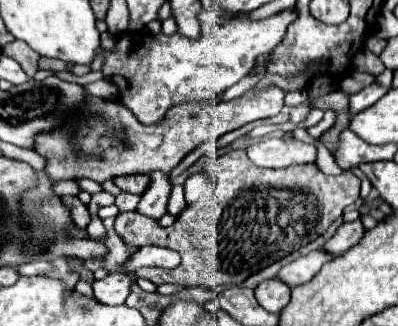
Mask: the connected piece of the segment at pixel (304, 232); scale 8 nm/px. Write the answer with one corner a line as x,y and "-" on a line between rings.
233,149
221,157
215,157
209,165
205,165
205,171
213,179
211,193
187,205
181,211
181,215
177,215
171,227
161,227
157,219
141,215
139,211
123,211
117,215
115,231
127,245
135,249
145,247
145,245
163,245
163,247
175,249
181,255
181,265
177,269
141,267
135,271
135,277
149,279
155,285
175,283
181,287
241,285
249,275
265,269
267,265
311,243
317,235
321,235
331,225
331,221
335,221
343,213
347,205
355,203
359,197
359,179
349,171
333,177
333,175
321,173
315,163
291,165
291,167
281,167
281,169
265,169
265,167
253,165
243,149

